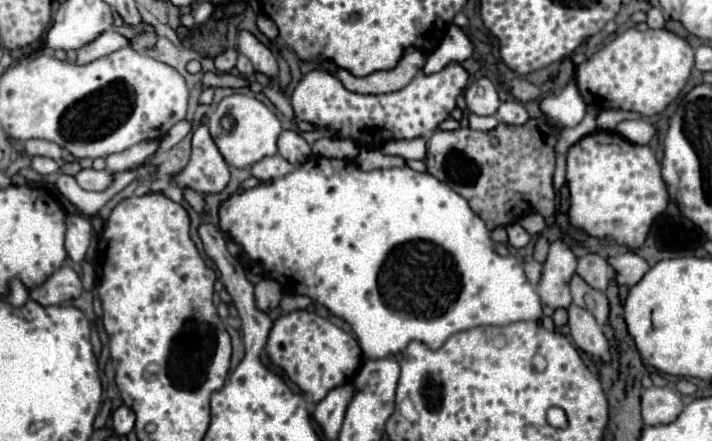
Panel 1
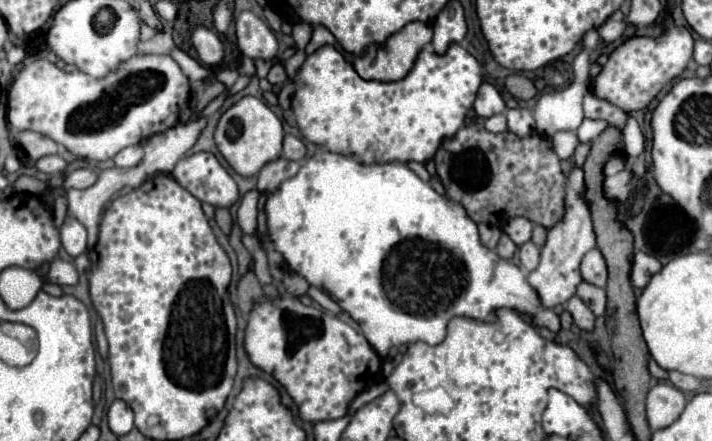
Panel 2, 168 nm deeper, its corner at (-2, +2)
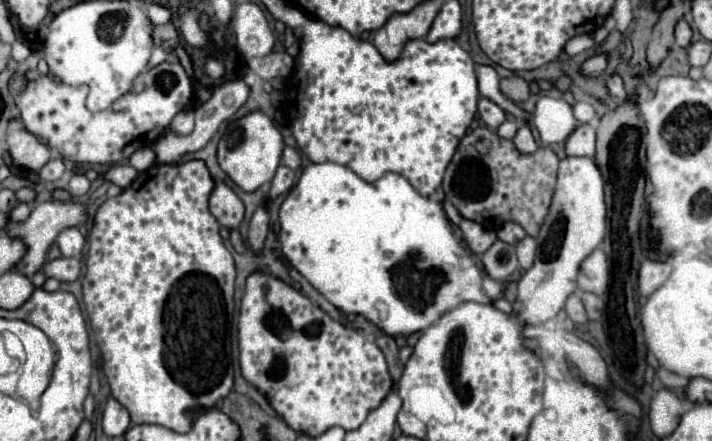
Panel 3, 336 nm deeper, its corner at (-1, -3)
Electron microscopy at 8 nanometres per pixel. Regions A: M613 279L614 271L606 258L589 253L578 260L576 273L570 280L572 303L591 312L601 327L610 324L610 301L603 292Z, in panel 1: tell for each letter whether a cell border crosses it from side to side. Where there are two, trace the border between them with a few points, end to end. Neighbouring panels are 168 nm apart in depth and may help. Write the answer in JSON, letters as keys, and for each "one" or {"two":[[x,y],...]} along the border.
{"A":{"two":[[575,273],[591,287],[602,292]]}}

